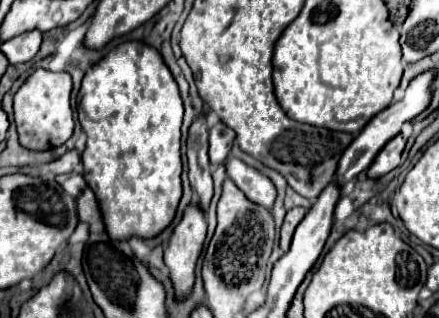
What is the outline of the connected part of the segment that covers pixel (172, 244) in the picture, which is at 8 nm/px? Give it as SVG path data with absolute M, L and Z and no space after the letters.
M191 202L181 222L175 226L169 244L165 248L165 264L171 272L171 280L179 298L189 294L195 280L195 264L203 248L203 240L207 234L207 218L205 212L199 210L195 202Z

